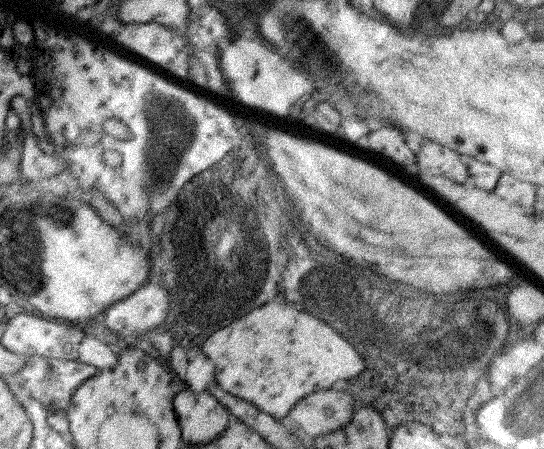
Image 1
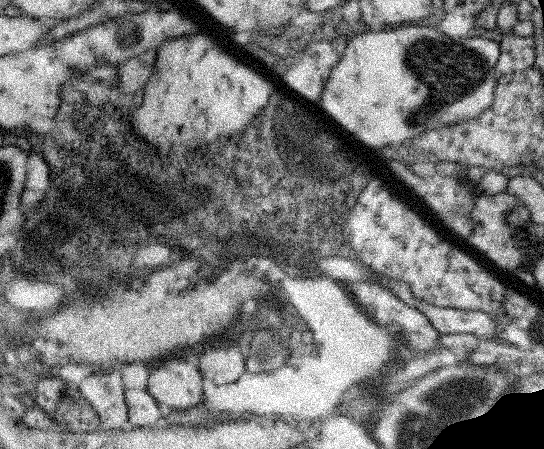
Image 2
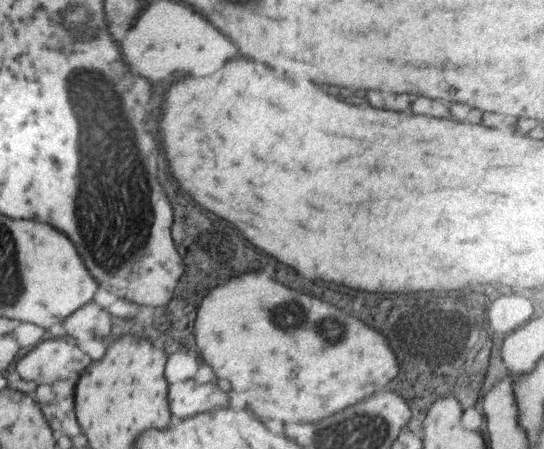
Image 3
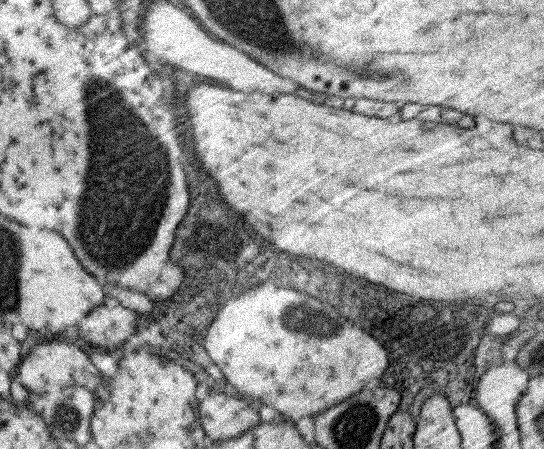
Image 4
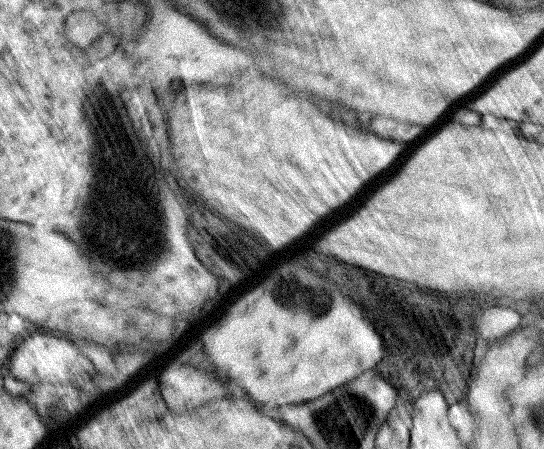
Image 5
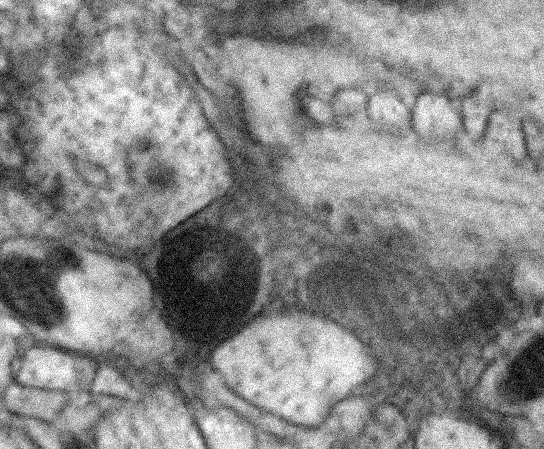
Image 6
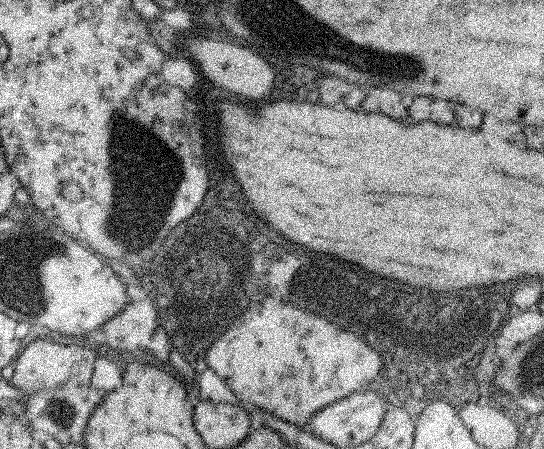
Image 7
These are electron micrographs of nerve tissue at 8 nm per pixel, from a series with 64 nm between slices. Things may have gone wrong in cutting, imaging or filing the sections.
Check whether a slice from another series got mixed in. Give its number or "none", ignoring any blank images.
none

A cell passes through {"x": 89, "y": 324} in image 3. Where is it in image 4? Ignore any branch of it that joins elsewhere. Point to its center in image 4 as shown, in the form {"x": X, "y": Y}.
{"x": 106, "y": 328}

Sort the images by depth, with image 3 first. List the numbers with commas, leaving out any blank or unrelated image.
3, 5, 4, 7, 1, 6, 2

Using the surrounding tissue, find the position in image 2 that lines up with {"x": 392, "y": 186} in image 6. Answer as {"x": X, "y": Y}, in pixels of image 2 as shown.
{"x": 192, "y": 301}

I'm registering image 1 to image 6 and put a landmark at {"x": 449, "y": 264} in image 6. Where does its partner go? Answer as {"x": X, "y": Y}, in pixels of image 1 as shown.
{"x": 449, "y": 271}

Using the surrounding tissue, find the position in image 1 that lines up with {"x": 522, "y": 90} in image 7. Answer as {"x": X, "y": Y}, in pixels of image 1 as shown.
{"x": 537, "y": 154}

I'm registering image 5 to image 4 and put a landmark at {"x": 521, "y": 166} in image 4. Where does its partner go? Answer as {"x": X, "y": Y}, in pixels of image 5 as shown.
{"x": 531, "y": 160}

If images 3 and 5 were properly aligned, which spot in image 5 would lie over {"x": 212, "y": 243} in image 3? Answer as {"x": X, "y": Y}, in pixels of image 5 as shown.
{"x": 235, "y": 256}

